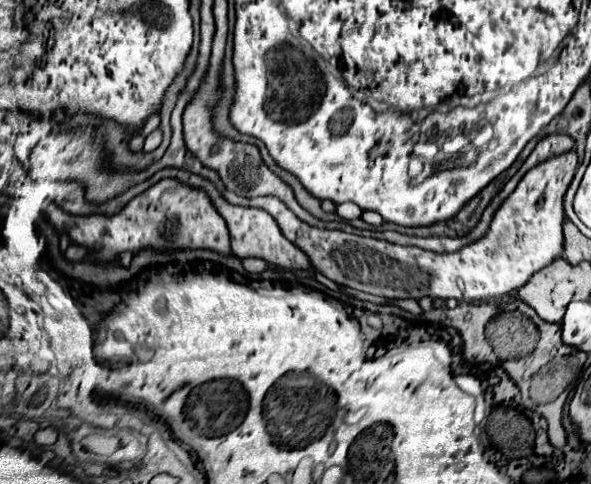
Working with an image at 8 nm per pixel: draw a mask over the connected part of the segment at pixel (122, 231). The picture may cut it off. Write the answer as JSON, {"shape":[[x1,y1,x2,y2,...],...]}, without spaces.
{"shape":[[161,179,147,191,131,199,115,215,71,215,51,203,51,219,59,231,67,231,69,237,85,247,97,251,99,261,113,261,121,251,139,251,147,245,155,249,181,249,181,247,205,247,221,251,225,255,229,249,229,229,225,219,215,211,209,195,197,187,189,187,181,181]]}

